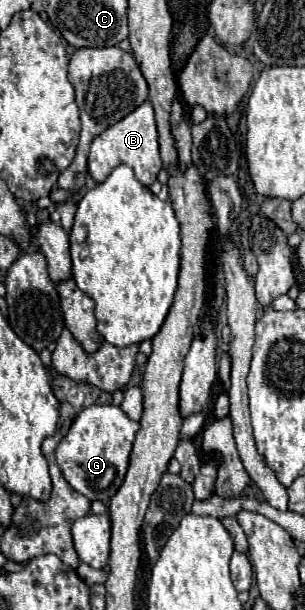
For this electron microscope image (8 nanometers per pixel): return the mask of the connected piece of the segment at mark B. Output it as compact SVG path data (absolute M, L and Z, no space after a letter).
M146 101L144 105L140 105L136 111L132 111L130 115L126 115L122 121L118 121L116 125L108 127L106 131L102 131L90 145L90 155L88 155L88 173L90 177L100 183L104 181L104 177L108 177L108 173L120 165L126 163L128 167L132 167L136 179L144 185L152 185L156 181L158 171L162 169L162 161L160 161L160 153L158 153L158 135L156 135L156 121L154 121L154 109L150 105L150 101Z

